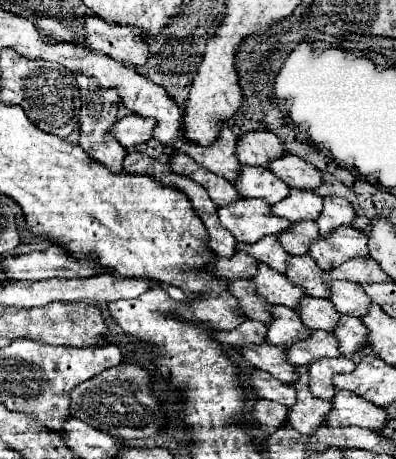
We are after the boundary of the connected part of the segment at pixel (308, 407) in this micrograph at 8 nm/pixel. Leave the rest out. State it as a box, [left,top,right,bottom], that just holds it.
[287,367,331,437]

